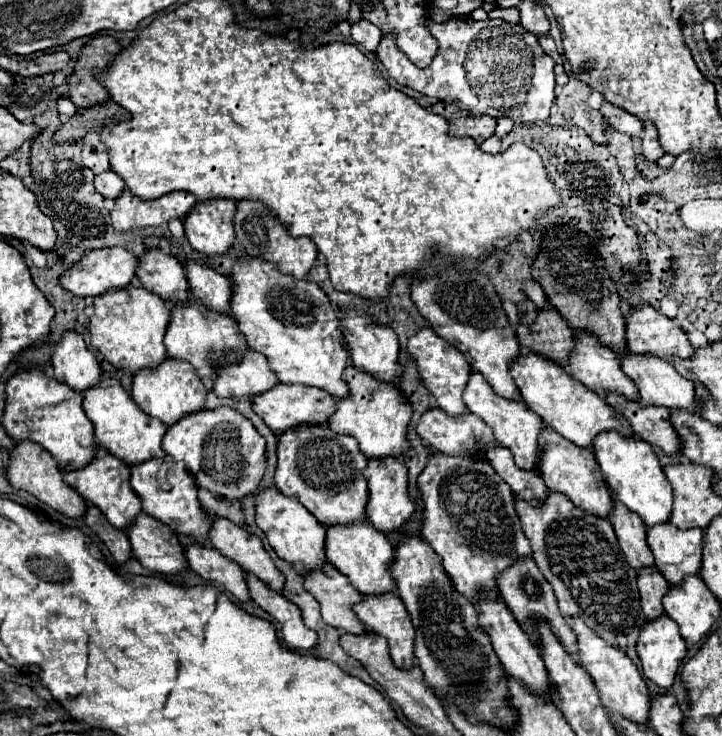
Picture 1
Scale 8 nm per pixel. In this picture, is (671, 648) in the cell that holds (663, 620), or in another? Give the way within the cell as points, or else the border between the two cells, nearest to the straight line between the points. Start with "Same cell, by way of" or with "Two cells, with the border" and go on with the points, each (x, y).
Same cell, by way of (659, 625), (664, 645)

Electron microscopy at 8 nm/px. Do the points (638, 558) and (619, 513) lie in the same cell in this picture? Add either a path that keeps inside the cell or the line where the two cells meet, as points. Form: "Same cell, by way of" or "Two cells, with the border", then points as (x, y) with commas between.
Same cell, by way of (642, 556)

